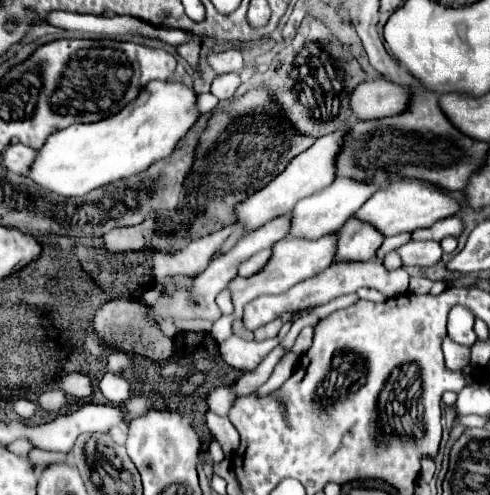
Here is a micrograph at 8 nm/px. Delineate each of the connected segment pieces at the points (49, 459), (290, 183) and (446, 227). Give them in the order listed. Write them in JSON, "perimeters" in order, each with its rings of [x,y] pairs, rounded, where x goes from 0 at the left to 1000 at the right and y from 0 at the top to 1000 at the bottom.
{"perimeters":[[[[61,909],[57,913],[57,933],[69,941],[69,949],[82,949],[82,945],[94,945],[102,937],[114,937],[114,933],[139,933],[139,921],[135,917],[118,917],[118,913],[90,913],[90,909]]],[[[702,259],[690,267],[678,267],[678,271],[653,275],[624,307],[616,307],[616,315],[604,315],[584,335],[584,347],[576,347],[576,356],[563,356],[563,364],[555,364],[543,380],[535,380],[518,396],[510,396],[510,404],[498,404],[494,412],[486,412],[486,420],[482,420],[486,444],[498,440],[502,465],[527,461],[527,453],[543,453],[543,444],[580,436],[584,428],[592,428],[600,420],[600,412],[608,404],[637,396],[637,392],[653,388],[657,380],[673,376],[686,360],[686,323],[690,323],[690,311],[698,307],[702,279],[706,279]]],[[[922,436],[922,440],[898,444],[894,453],[886,453],[886,457],[873,461],[873,465],[849,465],[849,469],[841,473],[841,481],[845,481],[845,485],[869,485],[869,481],[878,481],[878,485],[898,489],[898,485],[906,485],[906,481],[914,481],[914,477],[939,481],[943,465],[947,465],[947,444],[943,444],[939,436]]]]}

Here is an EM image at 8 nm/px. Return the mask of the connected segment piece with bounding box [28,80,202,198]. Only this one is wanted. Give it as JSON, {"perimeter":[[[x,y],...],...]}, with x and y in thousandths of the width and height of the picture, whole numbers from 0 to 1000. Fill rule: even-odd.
{"perimeter":[[[310,162],[306,170],[298,170],[286,182],[286,190],[273,198],[273,206],[265,206],[241,230],[220,234],[216,242],[204,242],[204,246],[188,246],[188,251],[147,251],[143,259],[135,259],[127,267],[110,267],[94,283],[90,299],[78,303],[78,315],[61,339],[57,360],[118,396],[151,400],[151,396],[171,396],[216,372],[290,352],[314,327],[343,319],[351,311],[351,303],[359,299],[363,283],[404,246],[412,226],[404,222],[400,202],[404,202],[404,190],[371,166]]]}

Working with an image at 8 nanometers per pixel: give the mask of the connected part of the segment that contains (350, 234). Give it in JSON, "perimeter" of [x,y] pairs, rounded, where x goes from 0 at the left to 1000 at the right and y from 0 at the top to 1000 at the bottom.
{"perimeter":[[[710,444],[690,465],[690,509],[682,525],[755,525],[780,497],[780,469],[739,444]]]}

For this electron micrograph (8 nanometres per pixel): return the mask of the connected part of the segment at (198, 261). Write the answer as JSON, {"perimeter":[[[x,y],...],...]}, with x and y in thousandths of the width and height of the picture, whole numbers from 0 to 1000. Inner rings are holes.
{"perimeter":[[[461,457],[429,477],[388,489],[376,505],[355,509],[355,513],[335,513],[331,505],[314,501],[314,513],[310,513],[314,562],[327,566],[347,554],[384,554],[384,558],[412,554],[424,541],[433,517],[445,513],[449,497],[469,473],[473,473],[473,457]]]}

